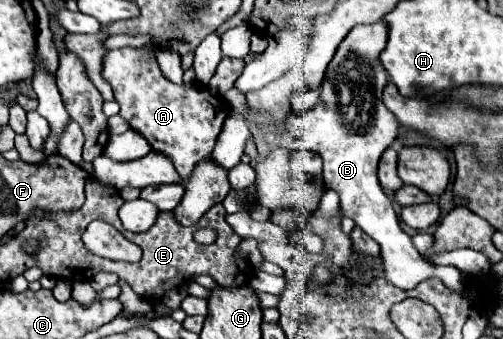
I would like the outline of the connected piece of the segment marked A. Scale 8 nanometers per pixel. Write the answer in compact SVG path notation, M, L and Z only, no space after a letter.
M133 47L107 51L103 57L103 77L113 89L115 101L121 107L121 117L125 117L155 151L165 153L165 157L173 161L177 173L181 173L181 181L187 183L195 163L213 151L215 139L229 115L227 101L223 97L213 97L209 89L201 85L171 83L163 77L153 57Z

